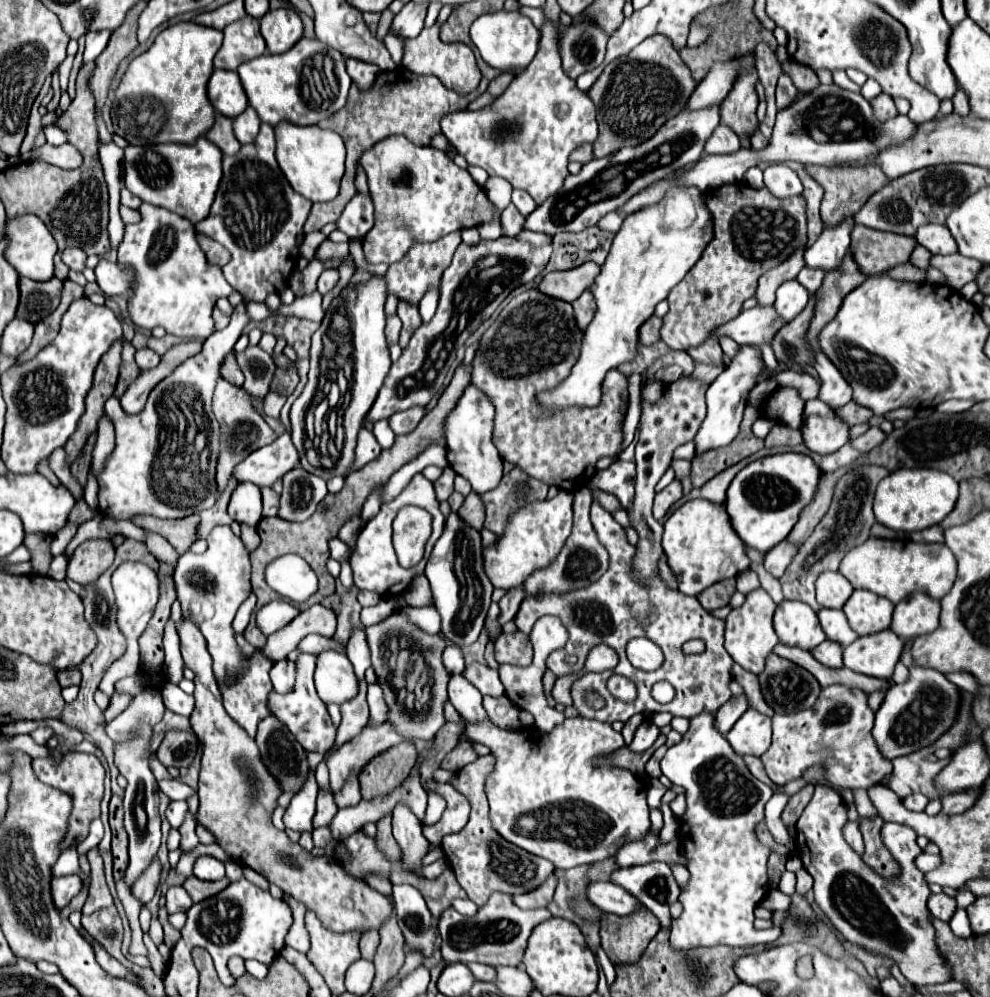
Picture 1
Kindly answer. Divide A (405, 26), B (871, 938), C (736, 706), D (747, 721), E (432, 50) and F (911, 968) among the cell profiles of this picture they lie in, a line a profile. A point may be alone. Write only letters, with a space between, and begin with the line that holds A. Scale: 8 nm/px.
A
B F
C
D
E

